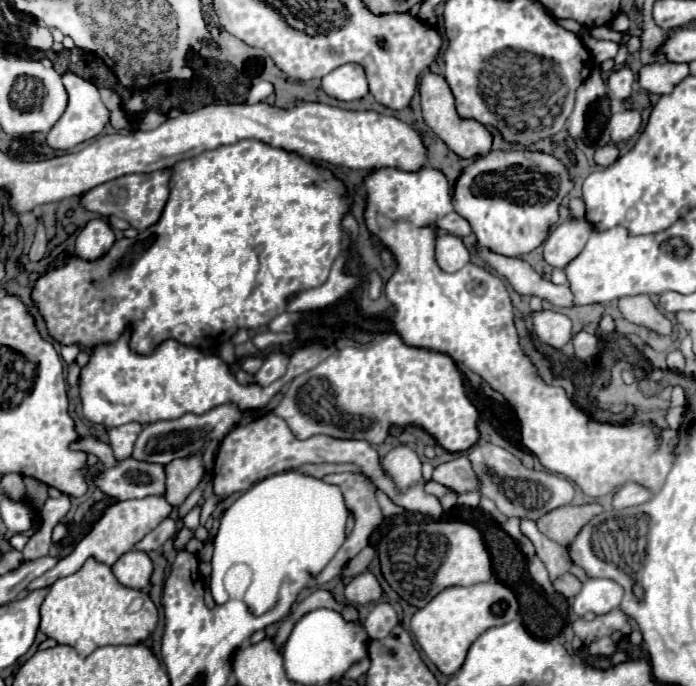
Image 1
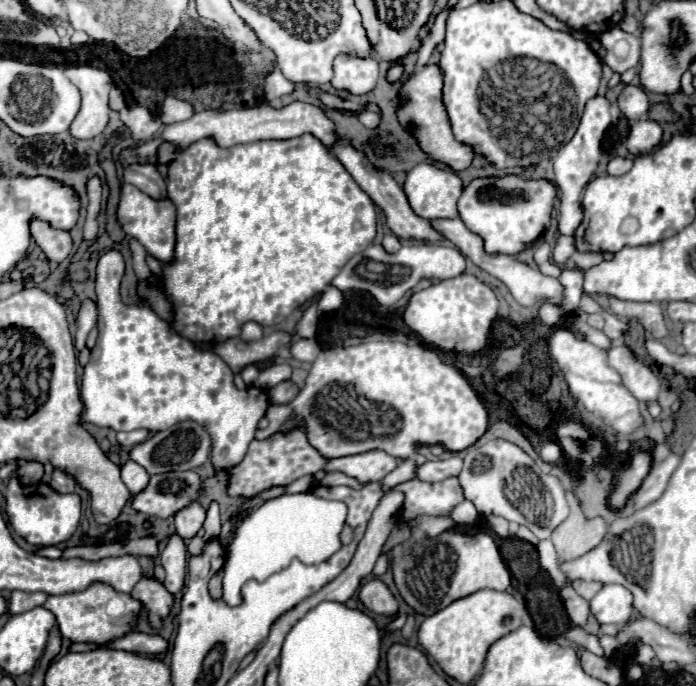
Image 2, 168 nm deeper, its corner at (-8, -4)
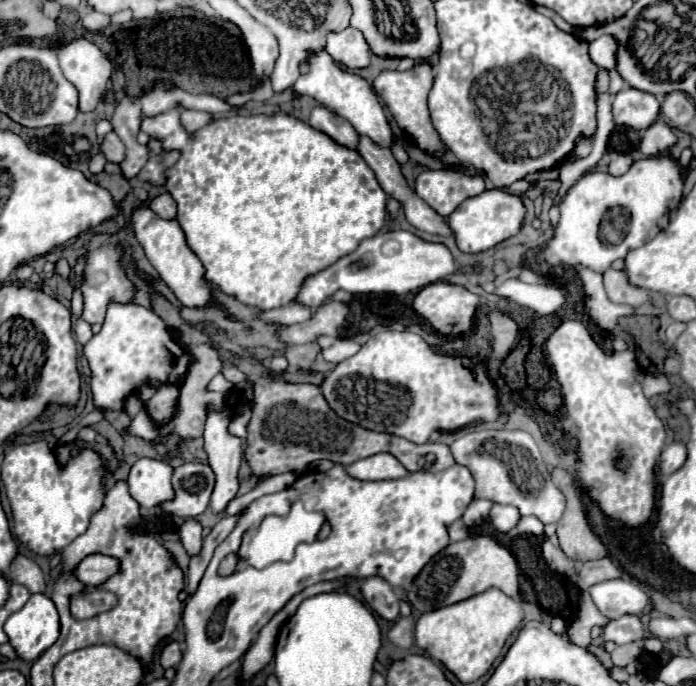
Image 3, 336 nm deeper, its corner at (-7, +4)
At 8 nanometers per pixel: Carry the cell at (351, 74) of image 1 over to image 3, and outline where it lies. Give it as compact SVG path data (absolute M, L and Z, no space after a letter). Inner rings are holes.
M345 28L343 32L327 36L325 52L341 66L355 70L367 68L371 64L371 50L363 34L355 28Z

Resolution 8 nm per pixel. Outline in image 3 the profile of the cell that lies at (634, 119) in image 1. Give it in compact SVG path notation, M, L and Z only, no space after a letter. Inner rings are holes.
M655 120L647 130L643 130L643 136L641 136L641 142L639 142L639 150L645 156L657 156L657 154L667 152L667 148L671 144L675 144L675 142L677 142L677 138L671 132L671 128L665 122Z

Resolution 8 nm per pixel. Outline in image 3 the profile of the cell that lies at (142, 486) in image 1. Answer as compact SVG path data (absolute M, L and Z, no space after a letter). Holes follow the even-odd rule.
M187 462L173 468L171 484L175 498L161 502L157 508L177 518L195 518L205 512L209 504L215 476L203 462Z

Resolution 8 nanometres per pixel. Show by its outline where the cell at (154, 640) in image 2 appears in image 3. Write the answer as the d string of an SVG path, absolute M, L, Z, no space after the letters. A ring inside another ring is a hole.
M167 642L159 652L159 664L163 668L173 668L181 660L181 648L177 642Z

